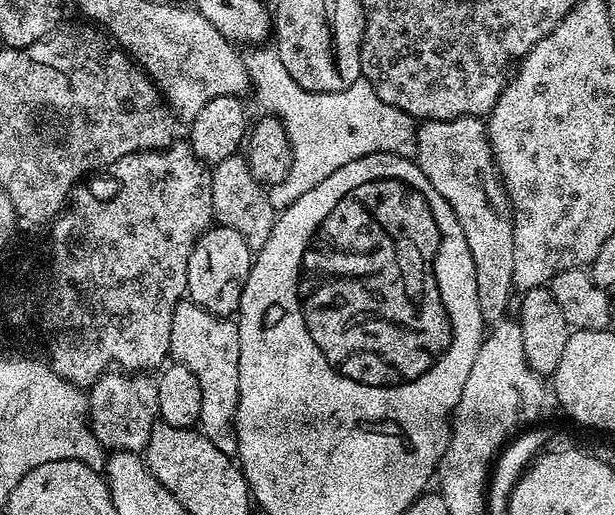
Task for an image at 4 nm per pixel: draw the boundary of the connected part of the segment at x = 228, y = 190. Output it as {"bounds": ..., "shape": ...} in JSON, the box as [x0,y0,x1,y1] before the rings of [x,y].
{"bounds":[211,153,278,252],"shape":[[[244,153],[227,156],[227,160],[219,160],[219,164],[211,167],[211,204],[216,225],[239,232],[239,236],[247,240],[249,250],[256,252],[267,244],[267,236],[271,236],[273,225],[277,223],[278,211],[273,209],[268,189],[251,176],[249,160]]]}

